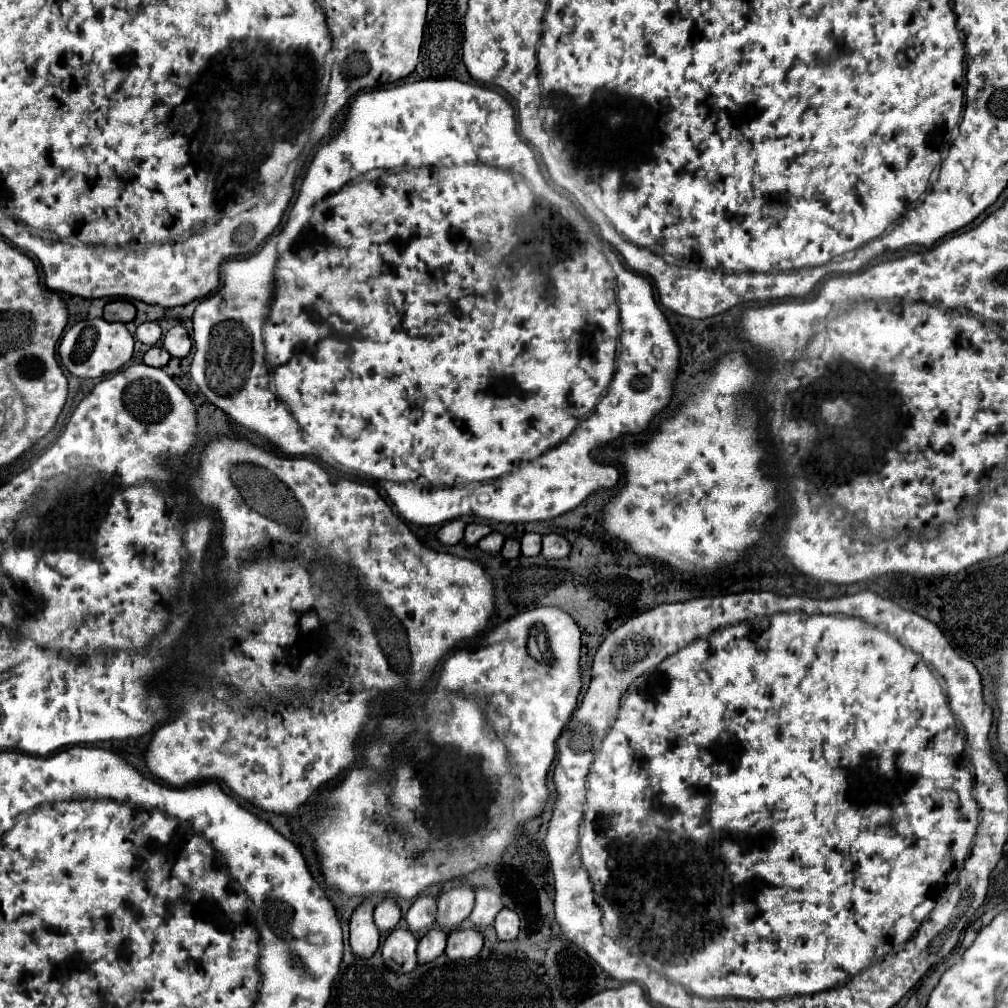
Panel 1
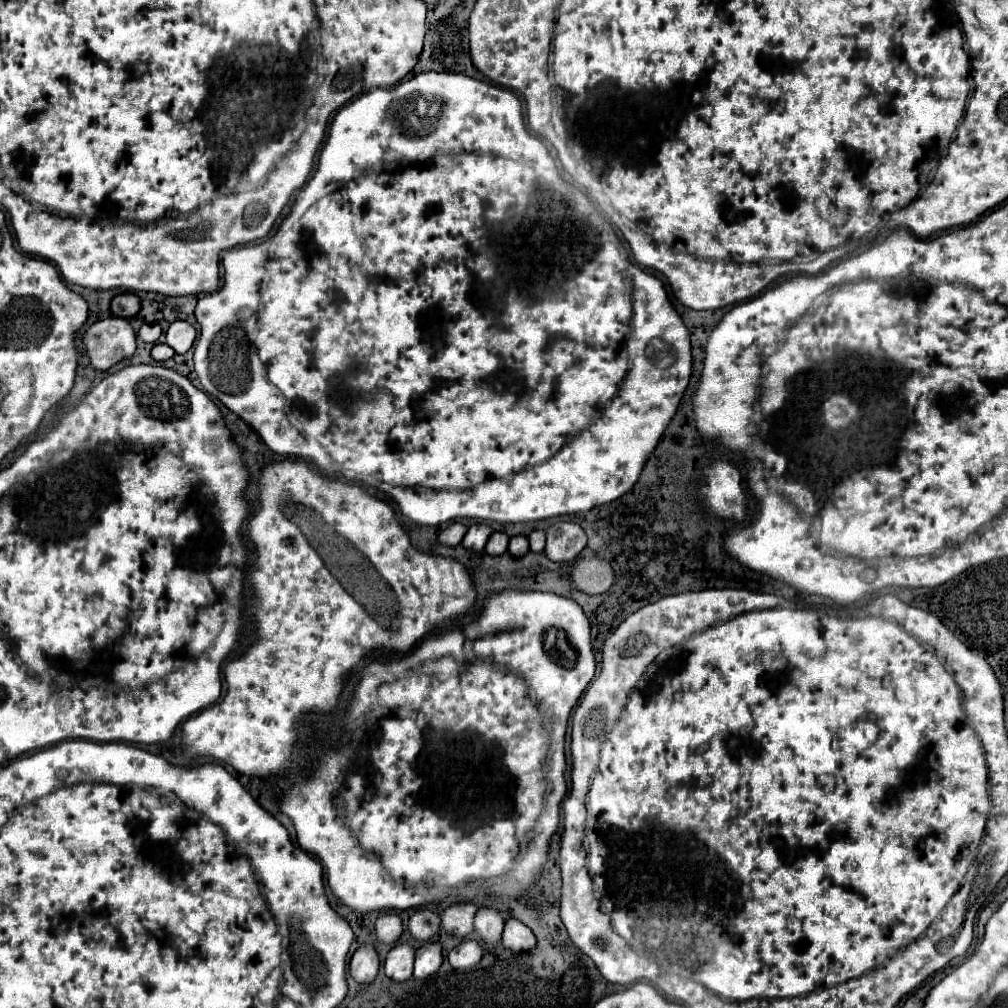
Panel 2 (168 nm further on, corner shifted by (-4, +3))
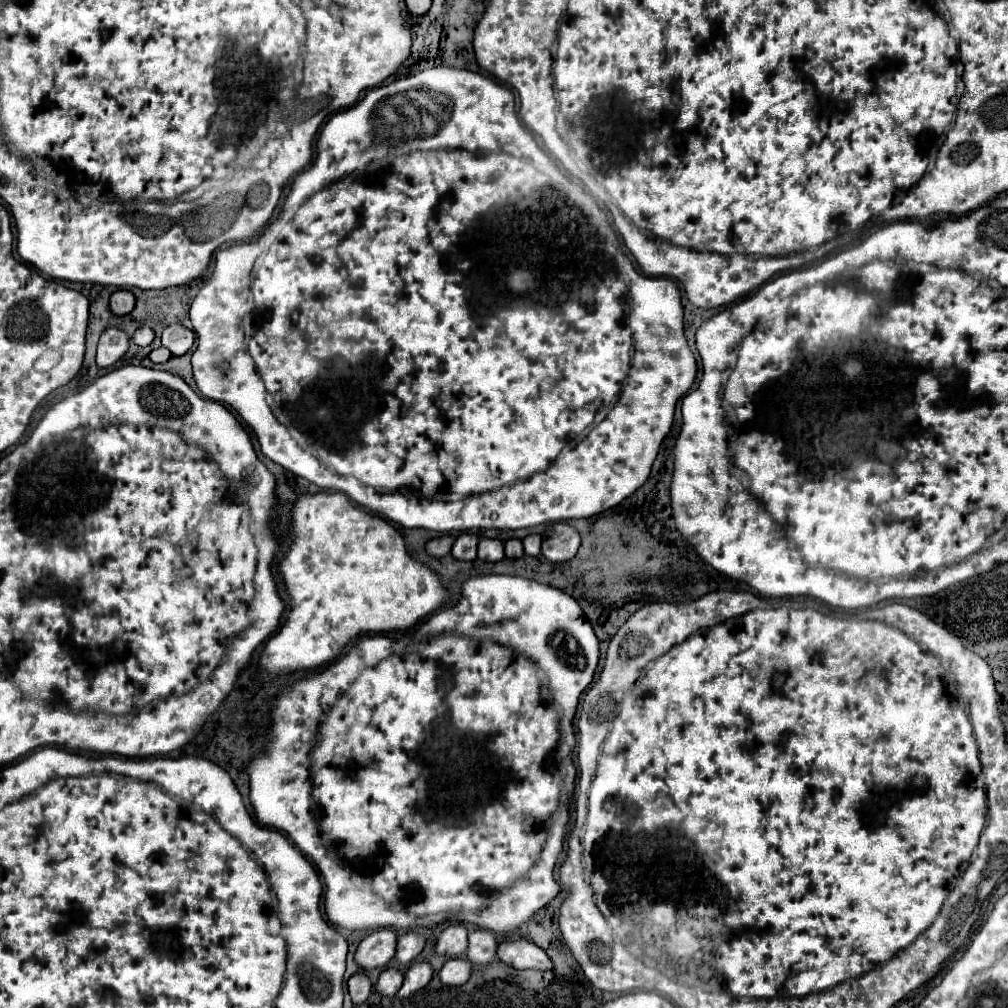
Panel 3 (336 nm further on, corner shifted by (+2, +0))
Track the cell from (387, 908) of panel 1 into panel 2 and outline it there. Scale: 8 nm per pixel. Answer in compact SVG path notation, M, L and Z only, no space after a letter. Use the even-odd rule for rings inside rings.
M386 913L376 921L376 937L384 945L394 945L402 935L402 921L396 913Z

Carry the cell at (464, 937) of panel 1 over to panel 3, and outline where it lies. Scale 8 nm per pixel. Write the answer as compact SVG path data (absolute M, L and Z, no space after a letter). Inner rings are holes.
M450 958L440 970L440 980L444 986L462 986L470 978L470 972L472 972L472 966L468 960Z

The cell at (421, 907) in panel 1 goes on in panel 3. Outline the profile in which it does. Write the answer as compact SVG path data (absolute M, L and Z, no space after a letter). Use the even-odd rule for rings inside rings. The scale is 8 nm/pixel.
M406 932L398 938L398 950L396 950L396 960L402 966L408 966L416 960L416 956L422 952L426 944L426 938L418 932Z

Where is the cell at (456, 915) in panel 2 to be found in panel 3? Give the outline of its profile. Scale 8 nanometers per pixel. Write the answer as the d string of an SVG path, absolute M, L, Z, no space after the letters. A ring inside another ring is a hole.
M454 922L446 930L442 930L436 942L436 952L448 958L464 956L466 948L468 948L468 928L462 922Z

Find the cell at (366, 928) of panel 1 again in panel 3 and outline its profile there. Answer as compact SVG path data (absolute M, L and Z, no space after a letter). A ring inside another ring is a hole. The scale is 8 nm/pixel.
M360 970L360 972L350 976L350 980L348 980L348 992L350 992L350 998L352 998L354 1004L360 1004L360 1002L364 1002L370 996L372 982L366 976L366 972Z

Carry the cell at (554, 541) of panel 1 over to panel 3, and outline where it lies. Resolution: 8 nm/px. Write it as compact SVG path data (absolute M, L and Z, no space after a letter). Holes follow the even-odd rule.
M550 524L544 532L542 554L550 562L566 562L576 556L580 548L580 534L570 524Z

